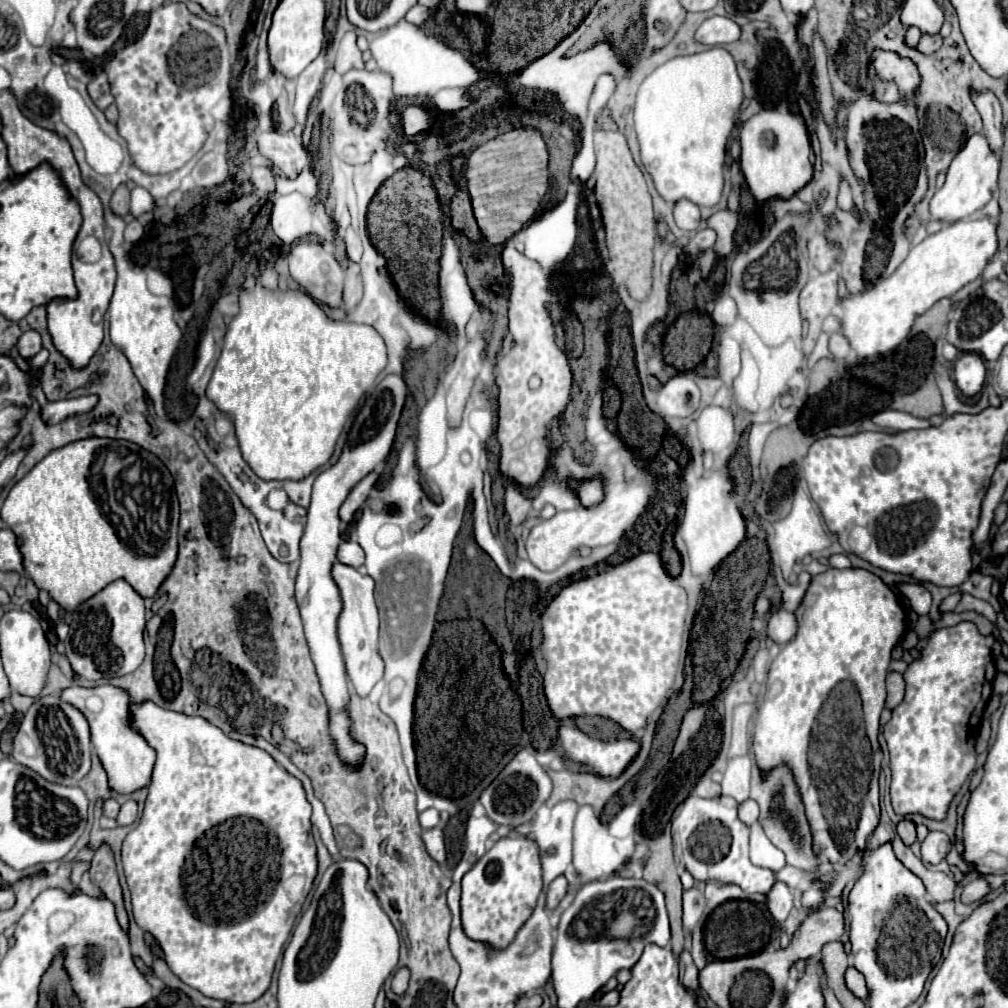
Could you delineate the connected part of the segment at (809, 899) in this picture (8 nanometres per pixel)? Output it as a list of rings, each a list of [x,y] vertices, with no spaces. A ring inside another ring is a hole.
[[[814,881],[814,883],[812,883],[812,889],[806,889],[806,891],[804,891],[802,903],[804,903],[810,911],[816,909],[816,907],[820,907],[822,897],[824,897],[824,891],[826,891],[826,883],[822,883],[822,881]]]

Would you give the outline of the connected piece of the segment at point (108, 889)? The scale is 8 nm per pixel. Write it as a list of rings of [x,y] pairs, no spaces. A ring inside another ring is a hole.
[[[104,843],[96,849],[94,859],[90,863],[90,879],[104,891],[106,899],[110,899],[116,905],[116,915],[122,925],[122,929],[128,929],[128,915],[124,909],[124,899],[122,899],[122,889],[118,885],[118,873],[116,873],[116,863],[114,863],[114,853],[112,849]]]

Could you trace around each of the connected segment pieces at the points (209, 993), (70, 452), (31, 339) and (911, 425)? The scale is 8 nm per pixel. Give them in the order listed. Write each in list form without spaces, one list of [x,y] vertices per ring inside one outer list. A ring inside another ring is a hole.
[[[146,699],[140,703],[130,703],[130,723],[138,733],[142,733],[142,737],[148,741],[148,745],[154,747],[156,753],[160,755],[160,769],[154,769],[154,773],[152,773],[142,819],[138,823],[138,827],[126,835],[124,845],[122,845],[122,865],[124,865],[126,883],[128,883],[130,895],[132,895],[134,921],[138,927],[142,927],[154,935],[160,949],[164,951],[164,959],[166,959],[168,967],[184,983],[198,989],[206,997],[214,997],[214,999],[220,999],[226,1003],[250,1003],[250,1001],[258,999],[270,987],[274,965],[282,953],[286,939],[290,937],[294,919],[302,907],[302,901],[294,903],[288,897],[284,883],[294,875],[314,879],[316,845],[314,845],[314,839],[310,833],[312,807],[306,801],[306,795],[302,793],[302,783],[296,777],[292,777],[284,767],[280,767],[266,751],[226,737],[218,727],[214,727],[212,723],[208,723],[202,717],[188,717],[182,713],[158,707],[154,701]],[[262,851],[270,851],[270,855],[266,857],[266,855],[262,855]]]
[[[88,437],[74,441],[70,445],[64,445],[50,455],[46,455],[24,479],[20,479],[12,491],[8,493],[4,507],[2,507],[2,519],[16,535],[18,547],[24,555],[24,569],[28,577],[36,583],[38,589],[48,591],[50,599],[54,599],[64,611],[74,611],[82,601],[88,601],[94,597],[94,593],[102,591],[106,583],[116,581],[118,577],[128,581],[130,587],[142,597],[142,599],[154,599],[158,595],[158,589],[170,575],[170,569],[174,569],[174,561],[178,559],[178,517],[180,517],[180,505],[178,497],[174,493],[174,479],[166,465],[150,451],[140,449],[140,445],[134,445],[132,441],[118,441],[118,439],[104,439],[104,437]]]
[[[30,329],[30,331],[20,335],[20,339],[18,339],[18,353],[24,359],[32,359],[40,349],[42,349],[42,341],[40,341],[40,333],[38,331]]]
[[[884,409],[872,415],[872,421],[882,427],[882,429],[892,429],[892,431],[906,431],[906,429],[922,429],[924,419],[912,417],[910,413],[896,411],[896,409]]]

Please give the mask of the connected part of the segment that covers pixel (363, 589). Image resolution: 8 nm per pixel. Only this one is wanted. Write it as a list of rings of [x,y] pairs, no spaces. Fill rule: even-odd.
[[[334,563],[332,577],[342,595],[342,613],[338,617],[338,641],[342,645],[346,673],[352,683],[352,689],[360,697],[366,697],[370,689],[374,687],[374,683],[384,673],[384,661],[378,653],[378,623],[380,621],[378,621],[378,609],[374,601],[374,581],[362,571],[342,565],[342,563]]]

